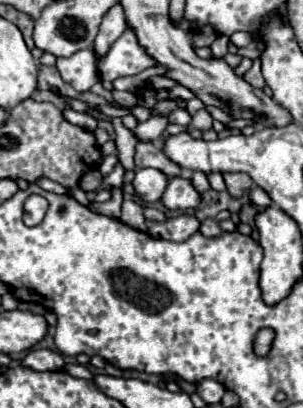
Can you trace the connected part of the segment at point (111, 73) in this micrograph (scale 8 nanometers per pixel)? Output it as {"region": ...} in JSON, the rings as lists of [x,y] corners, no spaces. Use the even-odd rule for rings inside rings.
{"region":[[[127,28],[107,50],[105,56],[95,54],[97,72],[101,80],[113,82],[121,76],[133,76],[139,74],[151,66],[157,66],[155,58],[147,54],[147,50],[139,44],[137,34],[133,28]]]}

